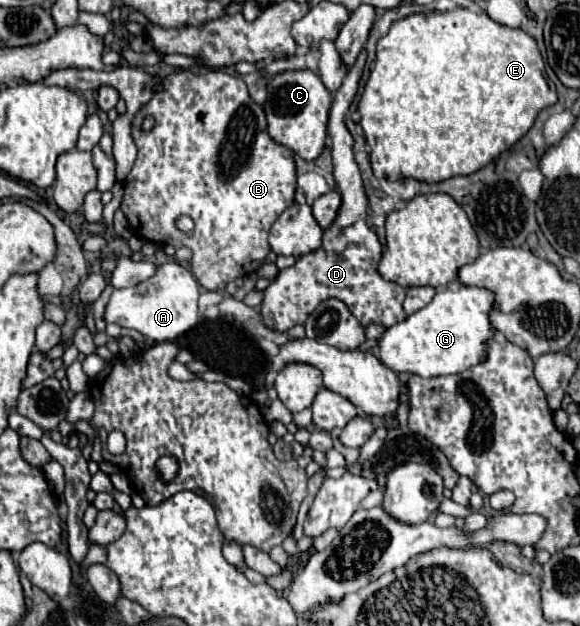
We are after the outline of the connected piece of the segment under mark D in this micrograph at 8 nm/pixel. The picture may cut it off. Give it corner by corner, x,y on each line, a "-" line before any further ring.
361,50
357,62
353,64
341,88
337,90
329,112
329,136
331,136
331,152
333,152
333,166
335,166
333,174
343,198
337,218
325,230
321,248
301,256
295,262
295,266
281,270
273,278
273,282
263,290
259,318
267,328
275,332
287,332
295,324
305,324
307,316
327,298
337,298
345,302
363,328
367,328
369,324
381,324
383,328
389,328
407,318
403,310
405,290
395,282
383,280
377,272
377,264
383,256
383,246
377,234
367,226
367,210
369,210
367,194
363,188
357,162
353,158
353,136
345,126
345,114
357,94
365,60
367,60
367,52

